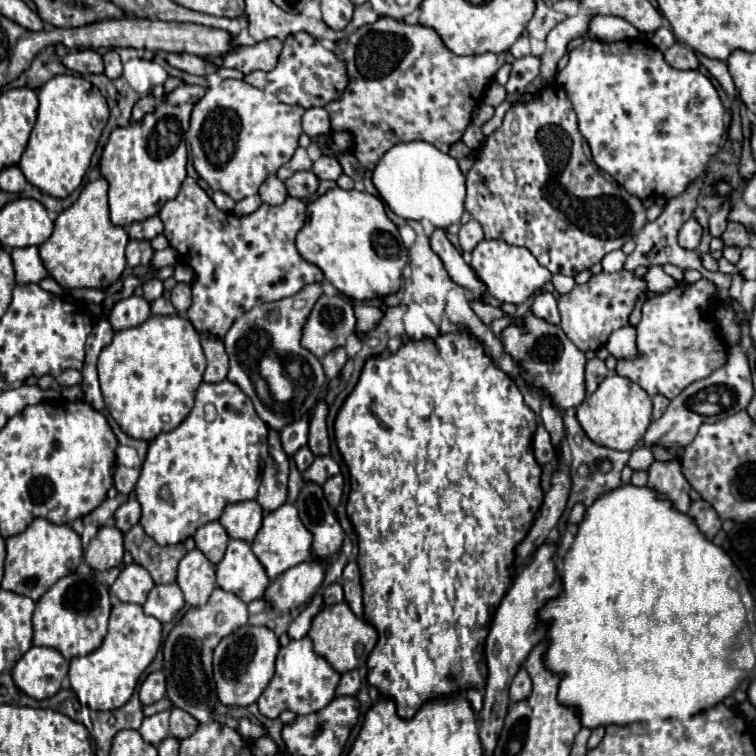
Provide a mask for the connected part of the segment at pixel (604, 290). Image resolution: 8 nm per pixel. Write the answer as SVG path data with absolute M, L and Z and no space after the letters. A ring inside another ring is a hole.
M620 270L612 274L600 272L592 276L586 284L576 284L572 292L562 294L558 298L558 310L562 316L560 328L582 352L598 350L608 342L614 330L628 324L628 316L642 294L650 294L648 284L644 278L638 278L634 272L630 270Z

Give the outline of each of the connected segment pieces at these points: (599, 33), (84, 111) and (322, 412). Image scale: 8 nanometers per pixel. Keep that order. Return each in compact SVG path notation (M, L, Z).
M596 15L591 19L589 32L598 40L604 40L604 42L630 40L630 38L638 36L638 30L628 20L605 15Z
M60 74L38 90L38 120L18 162L26 180L54 198L70 196L84 180L98 138L108 120L108 104L100 90L80 76Z
M318 400L312 412L312 418L310 418L310 436L308 436L308 446L312 448L312 452L316 452L316 456L324 456L330 452L326 416L328 416L326 400Z

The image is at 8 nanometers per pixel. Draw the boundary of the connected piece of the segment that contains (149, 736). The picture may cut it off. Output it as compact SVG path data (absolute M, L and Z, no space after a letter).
M158 712L158 714L150 716L150 718L144 718L138 732L142 734L142 738L148 744L158 746L164 738L170 736L170 732L168 732L168 716L170 716L170 712Z

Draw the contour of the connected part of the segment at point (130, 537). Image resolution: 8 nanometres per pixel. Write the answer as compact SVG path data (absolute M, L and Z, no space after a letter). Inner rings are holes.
M136 524L124 534L124 546L134 556L134 562L144 566L156 584L176 582L178 562L186 556L184 544L158 546L142 528Z

